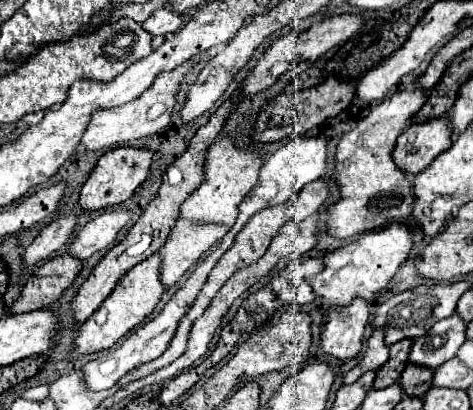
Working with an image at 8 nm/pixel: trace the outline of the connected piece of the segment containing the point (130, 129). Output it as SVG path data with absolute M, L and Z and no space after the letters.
M181 64L171 72L159 74L155 78L153 86L149 86L149 90L145 90L141 94L141 98L135 98L135 100L125 102L123 106L117 106L111 110L95 110L95 114L91 114L91 120L87 124L87 130L83 132L83 138L81 138L77 150L85 152L85 150L115 148L115 146L123 146L123 142L151 136L151 134L165 130L171 120L173 106L175 106L175 92L177 92L179 84L183 82L183 76L189 72L189 68L191 68L191 64Z

